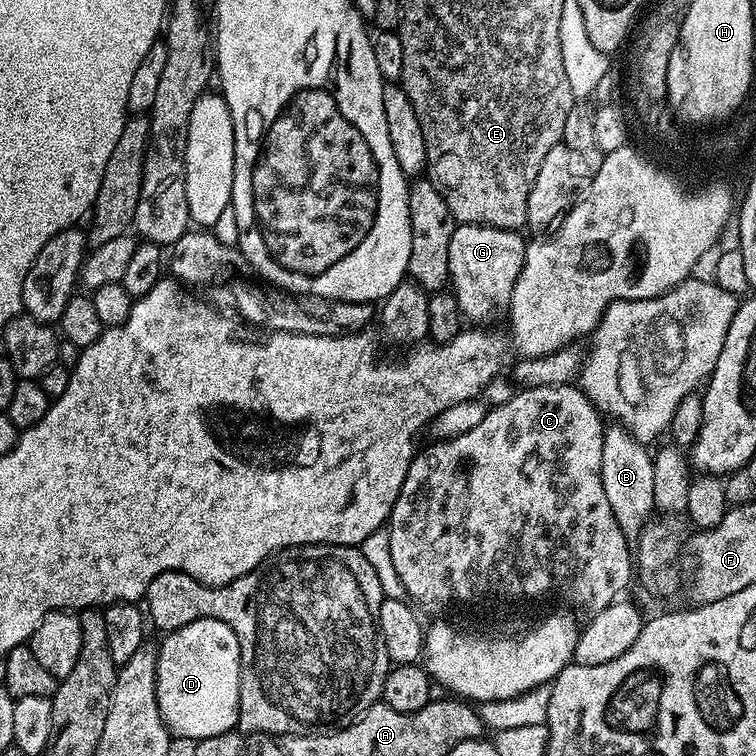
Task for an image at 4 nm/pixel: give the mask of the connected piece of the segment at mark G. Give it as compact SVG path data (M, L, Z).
M457 224L450 238L450 270L448 279L450 291L460 307L461 317L476 326L492 326L495 320L503 321L508 315L510 294L518 274L522 270L526 240L520 237L519 231L507 232L501 228L487 228L481 224Z

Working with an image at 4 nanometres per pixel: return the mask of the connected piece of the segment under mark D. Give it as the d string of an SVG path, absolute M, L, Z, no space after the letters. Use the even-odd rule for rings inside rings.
M202 618L167 633L156 649L156 697L162 722L180 740L215 741L240 722L240 647L226 622Z

